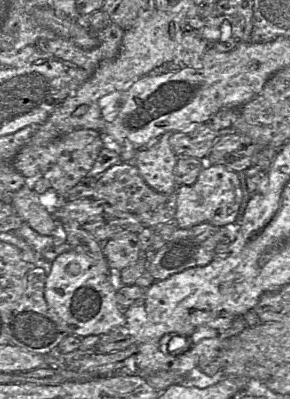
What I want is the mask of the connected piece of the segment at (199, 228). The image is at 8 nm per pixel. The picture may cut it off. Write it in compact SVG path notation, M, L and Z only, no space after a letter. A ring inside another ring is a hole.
M209 223L177 228L165 245L152 255L146 271L155 280L164 280L186 269L209 264L216 256L215 247L219 243L219 232L220 227Z

